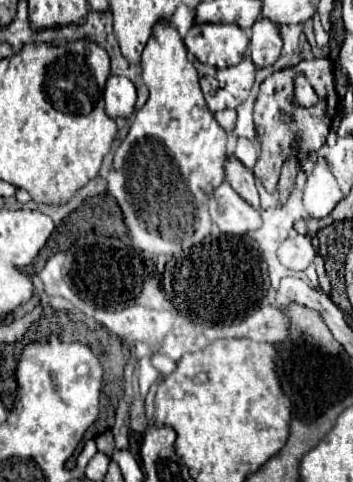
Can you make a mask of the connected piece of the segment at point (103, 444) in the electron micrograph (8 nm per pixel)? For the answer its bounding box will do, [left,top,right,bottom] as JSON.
[96,431,116,455]

